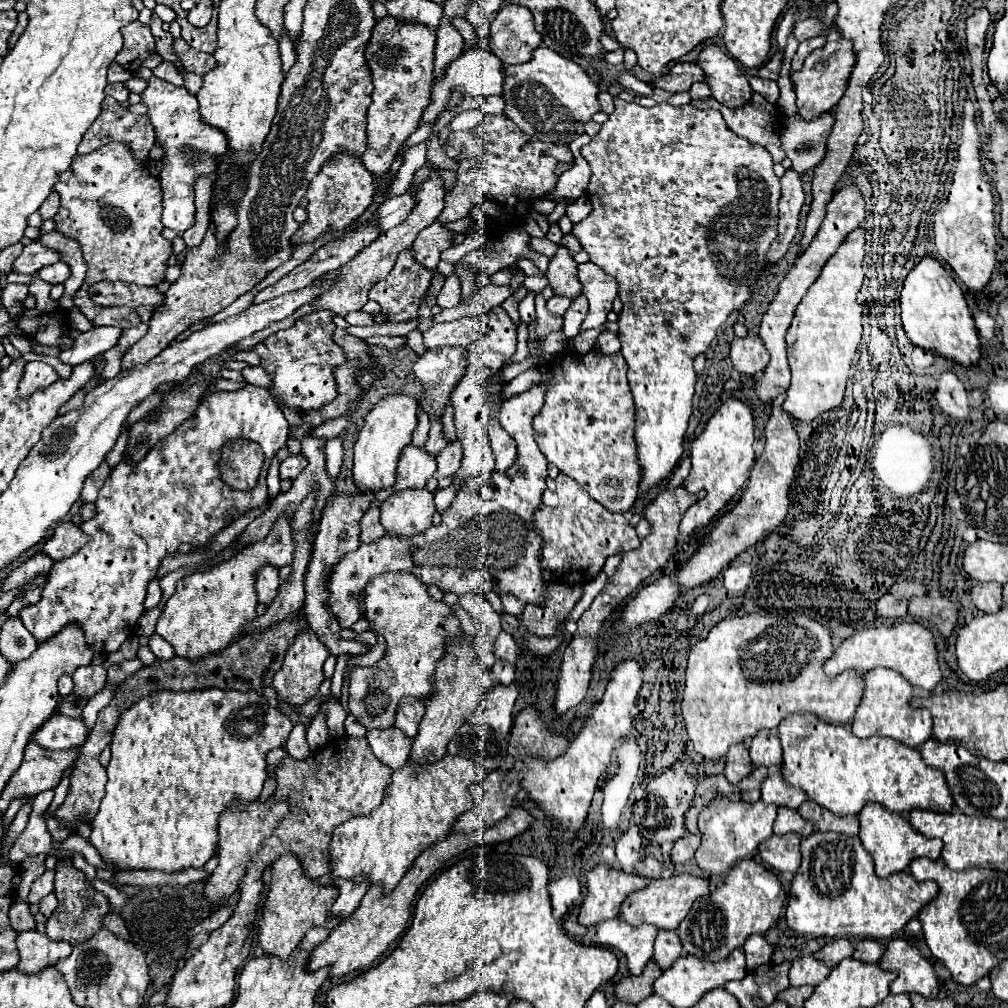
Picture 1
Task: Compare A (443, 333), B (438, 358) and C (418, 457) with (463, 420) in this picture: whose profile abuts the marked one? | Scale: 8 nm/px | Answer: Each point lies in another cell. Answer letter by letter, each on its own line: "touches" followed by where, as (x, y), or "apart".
A: touches (478, 331)
B: touches (462, 375)
C: apart

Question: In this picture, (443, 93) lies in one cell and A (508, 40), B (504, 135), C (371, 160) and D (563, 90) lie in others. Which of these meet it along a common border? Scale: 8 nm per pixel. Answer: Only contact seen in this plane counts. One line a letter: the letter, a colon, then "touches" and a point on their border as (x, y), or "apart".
A: touches (496, 56)
B: apart
C: touches (430, 90)
D: touches (502, 84)

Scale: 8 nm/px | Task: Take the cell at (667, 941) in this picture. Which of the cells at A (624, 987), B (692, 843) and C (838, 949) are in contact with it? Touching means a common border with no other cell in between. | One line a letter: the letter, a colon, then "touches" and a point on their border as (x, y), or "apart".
A: touches (657, 964)
B: apart
C: apart

